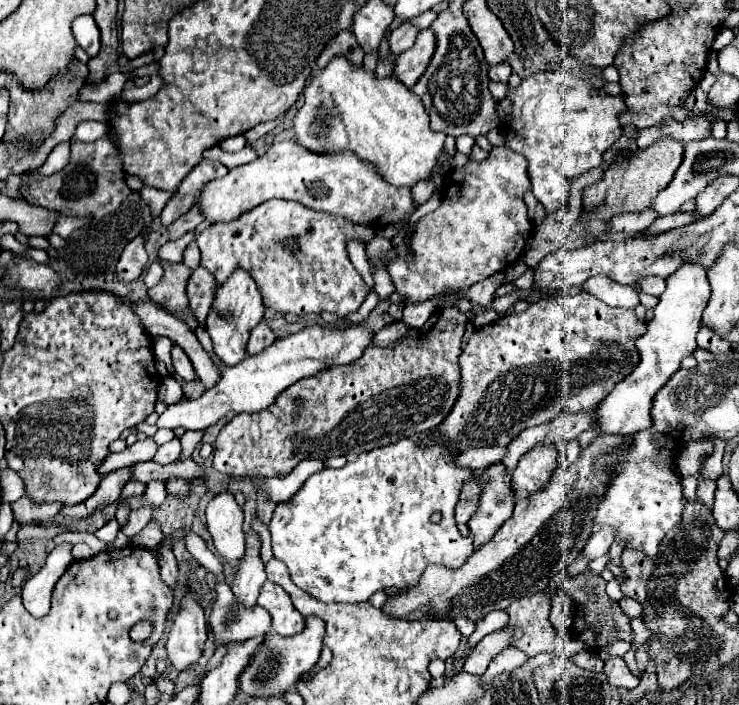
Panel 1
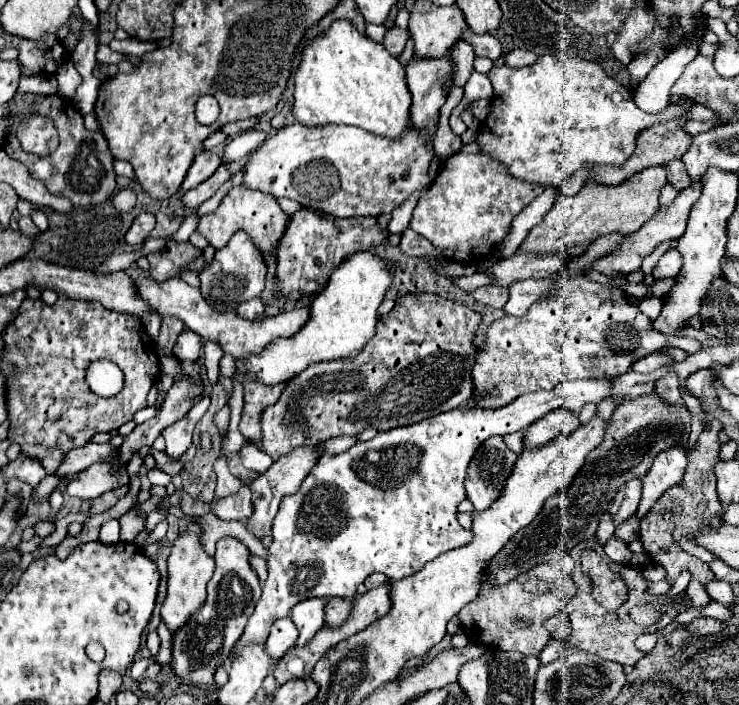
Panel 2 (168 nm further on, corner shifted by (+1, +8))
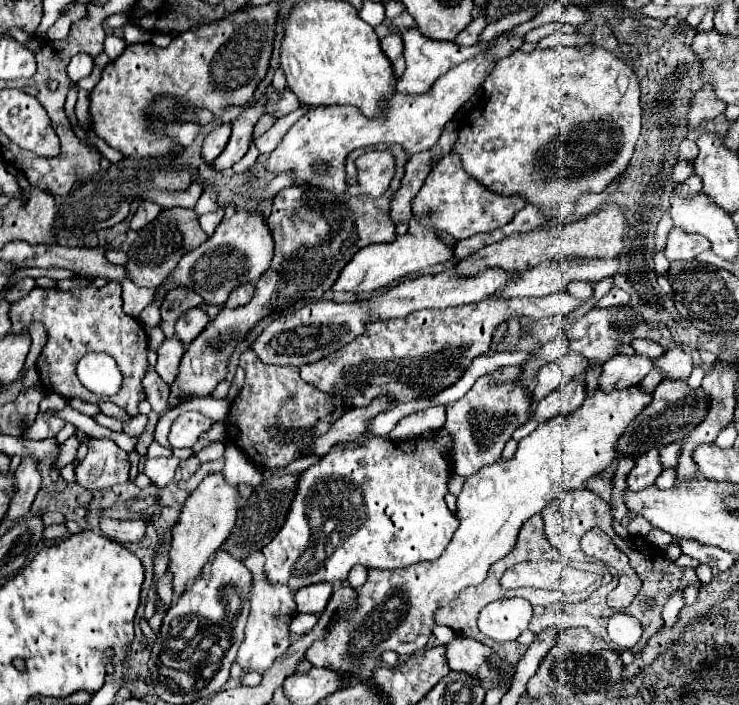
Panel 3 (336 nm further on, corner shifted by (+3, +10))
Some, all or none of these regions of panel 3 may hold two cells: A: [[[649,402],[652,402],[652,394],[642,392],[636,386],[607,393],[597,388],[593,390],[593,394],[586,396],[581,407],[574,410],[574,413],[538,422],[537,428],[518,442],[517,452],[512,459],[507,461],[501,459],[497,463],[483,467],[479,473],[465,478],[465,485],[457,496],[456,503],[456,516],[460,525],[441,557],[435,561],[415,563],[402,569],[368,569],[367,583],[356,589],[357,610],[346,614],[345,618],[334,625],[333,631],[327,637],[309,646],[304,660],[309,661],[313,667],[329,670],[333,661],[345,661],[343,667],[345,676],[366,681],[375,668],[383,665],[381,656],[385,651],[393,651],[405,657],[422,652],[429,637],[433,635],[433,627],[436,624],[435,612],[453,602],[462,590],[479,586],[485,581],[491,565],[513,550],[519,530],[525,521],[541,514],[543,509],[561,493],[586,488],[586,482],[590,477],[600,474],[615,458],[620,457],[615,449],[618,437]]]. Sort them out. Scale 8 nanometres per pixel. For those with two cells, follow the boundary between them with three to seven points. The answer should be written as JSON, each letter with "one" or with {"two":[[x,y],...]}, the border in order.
{"A":"one"}

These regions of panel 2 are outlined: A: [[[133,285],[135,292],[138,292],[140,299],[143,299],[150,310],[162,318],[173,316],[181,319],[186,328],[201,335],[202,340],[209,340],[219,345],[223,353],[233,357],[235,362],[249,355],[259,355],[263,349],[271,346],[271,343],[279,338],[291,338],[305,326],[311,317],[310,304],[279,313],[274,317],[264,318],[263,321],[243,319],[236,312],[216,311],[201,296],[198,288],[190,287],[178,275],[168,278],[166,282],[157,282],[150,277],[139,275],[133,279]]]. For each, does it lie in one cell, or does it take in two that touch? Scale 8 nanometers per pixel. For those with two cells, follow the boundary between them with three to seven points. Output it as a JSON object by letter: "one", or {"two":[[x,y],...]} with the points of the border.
{"A":"one"}

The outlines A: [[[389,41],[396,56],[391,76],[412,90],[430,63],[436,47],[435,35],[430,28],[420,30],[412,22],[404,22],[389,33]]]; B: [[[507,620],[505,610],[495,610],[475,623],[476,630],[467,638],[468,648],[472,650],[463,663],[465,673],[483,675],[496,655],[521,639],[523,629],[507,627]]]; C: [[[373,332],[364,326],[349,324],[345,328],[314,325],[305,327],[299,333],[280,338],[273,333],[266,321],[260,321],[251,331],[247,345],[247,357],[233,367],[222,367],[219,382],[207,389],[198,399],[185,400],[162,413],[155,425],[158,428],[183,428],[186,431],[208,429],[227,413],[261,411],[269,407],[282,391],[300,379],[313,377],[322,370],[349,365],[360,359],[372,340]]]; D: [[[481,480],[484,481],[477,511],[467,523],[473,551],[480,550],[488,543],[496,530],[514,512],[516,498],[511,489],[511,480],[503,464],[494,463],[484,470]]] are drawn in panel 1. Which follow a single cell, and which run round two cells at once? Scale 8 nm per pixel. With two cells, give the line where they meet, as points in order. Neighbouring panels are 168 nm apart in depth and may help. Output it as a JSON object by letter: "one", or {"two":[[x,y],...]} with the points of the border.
{"A":{"two":[[420,30],[413,44],[396,56]]},"B":{"two":[[507,627],[497,628],[489,632],[471,648]]},"C":{"two":[[277,336],[274,342],[258,354],[247,356]]},"D":"one"}

